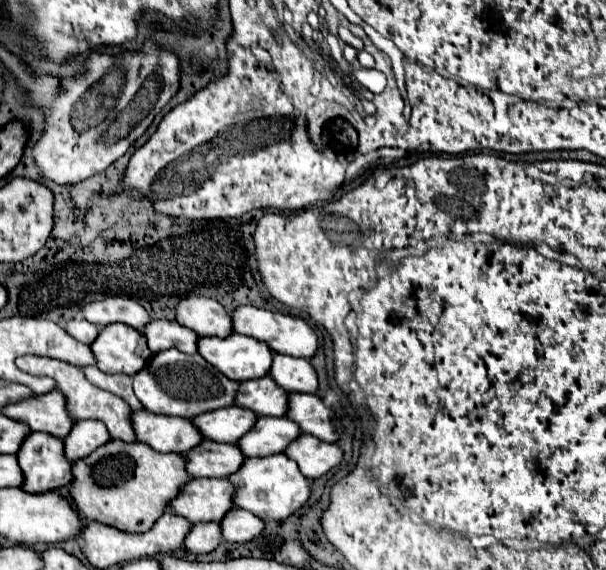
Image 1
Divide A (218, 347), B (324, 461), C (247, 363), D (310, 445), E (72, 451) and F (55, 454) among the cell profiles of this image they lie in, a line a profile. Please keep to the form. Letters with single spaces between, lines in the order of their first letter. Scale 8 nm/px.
A C
B D
E
F

